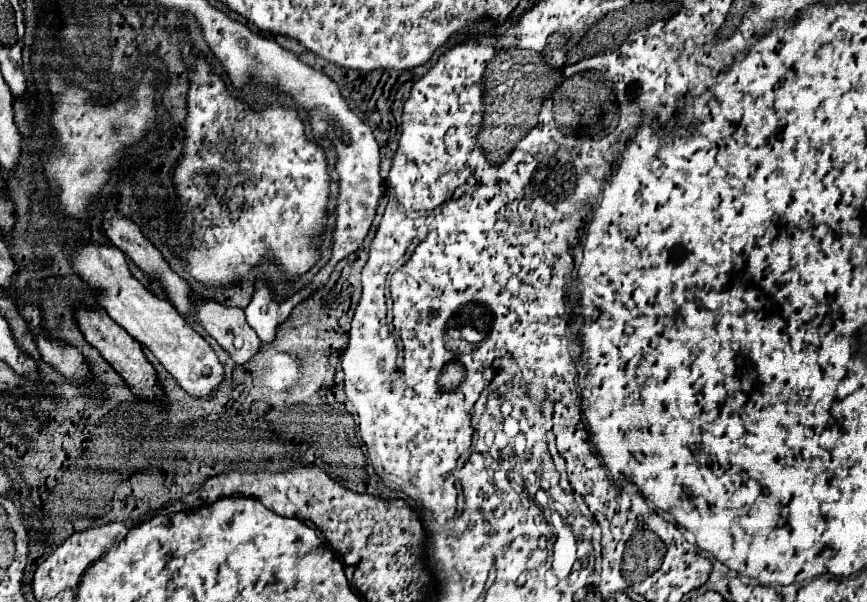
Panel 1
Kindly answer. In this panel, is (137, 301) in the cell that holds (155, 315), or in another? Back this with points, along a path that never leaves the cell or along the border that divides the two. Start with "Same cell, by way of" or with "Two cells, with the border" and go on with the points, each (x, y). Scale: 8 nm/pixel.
Same cell, by way of (146, 311)

